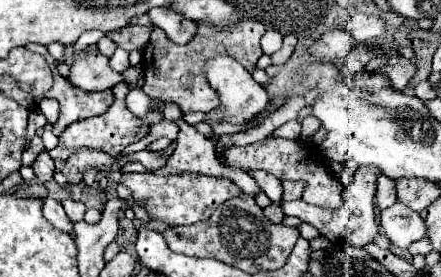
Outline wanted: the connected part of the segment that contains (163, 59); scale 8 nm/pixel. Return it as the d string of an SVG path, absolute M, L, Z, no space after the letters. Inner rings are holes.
M243 19L229 27L213 27L211 23L197 23L195 37L185 45L175 45L173 41L167 39L167 35L161 29L153 29L151 41L143 49L143 63L141 63L141 67L145 67L143 69L145 84L142 89L149 95L149 99L153 99L153 107L141 117L141 123L151 127L153 123L163 121L161 103L168 101L176 103L183 112L203 110L203 113L207 113L209 109L217 107L219 105L217 93L209 87L209 83L201 73L203 63L217 53L227 53L235 57L241 65L245 65L249 71L253 71L257 59L263 55L259 47L259 39L263 37L263 33L265 25L251 19Z

